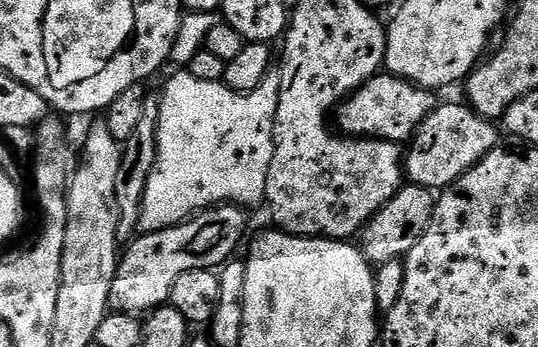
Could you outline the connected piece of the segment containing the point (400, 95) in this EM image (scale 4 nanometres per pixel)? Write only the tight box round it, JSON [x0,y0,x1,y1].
[336,74,436,145]

